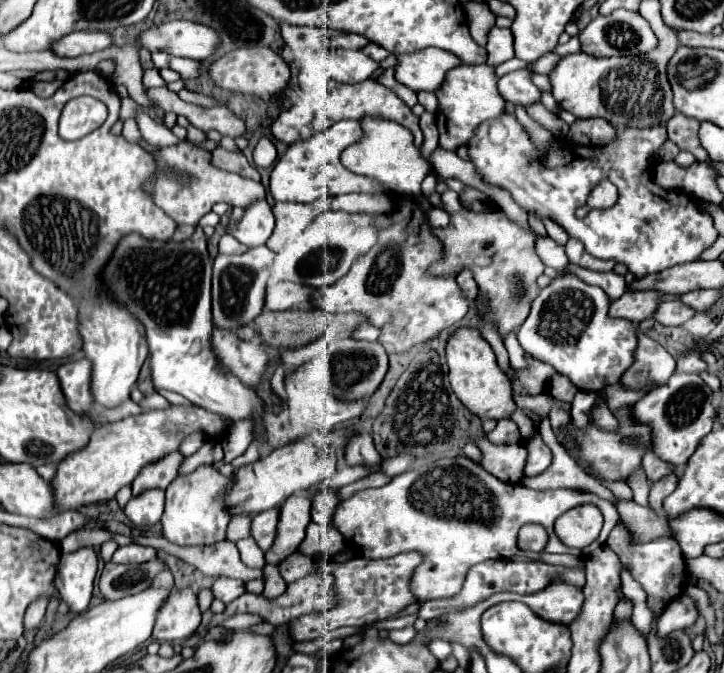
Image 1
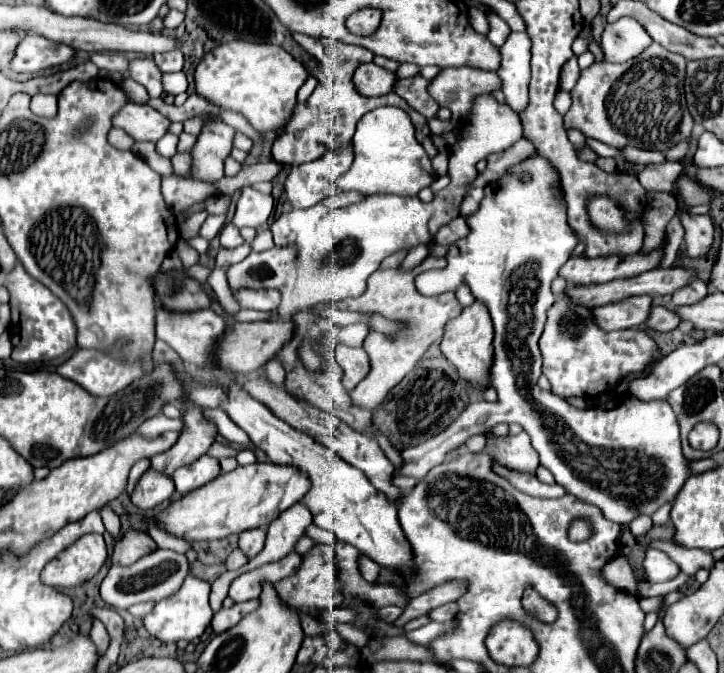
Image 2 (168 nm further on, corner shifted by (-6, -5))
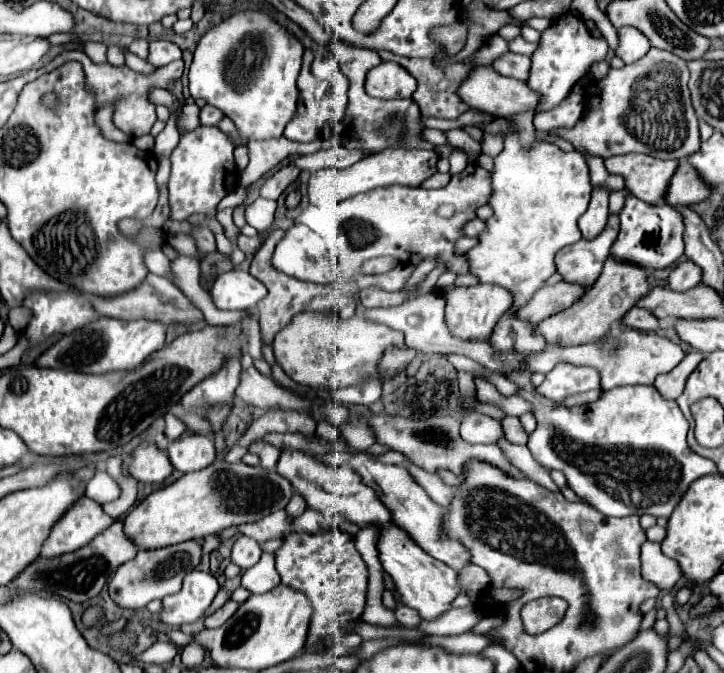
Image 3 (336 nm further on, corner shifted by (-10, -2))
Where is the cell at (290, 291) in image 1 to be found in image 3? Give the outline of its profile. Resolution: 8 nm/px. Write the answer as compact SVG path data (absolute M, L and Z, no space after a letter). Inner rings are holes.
M240 268L220 274L210 288L212 302L220 310L254 308L256 302L264 298L264 294L266 294L264 284L260 284L248 270Z

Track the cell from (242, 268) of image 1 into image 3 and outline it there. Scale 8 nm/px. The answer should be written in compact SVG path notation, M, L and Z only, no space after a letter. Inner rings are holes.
M296 224L286 232L276 246L272 264L280 272L306 282L330 284L336 276L336 266L328 262L322 238L302 224Z

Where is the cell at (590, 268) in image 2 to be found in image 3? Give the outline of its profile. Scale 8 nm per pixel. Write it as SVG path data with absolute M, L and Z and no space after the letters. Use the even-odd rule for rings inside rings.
M628 194L628 198L624 198L624 210L620 212L620 234L612 246L612 254L626 262L636 262L638 266L648 268L648 264L654 264L654 248L684 248L682 232L684 224L676 208L668 204L652 206L634 194Z

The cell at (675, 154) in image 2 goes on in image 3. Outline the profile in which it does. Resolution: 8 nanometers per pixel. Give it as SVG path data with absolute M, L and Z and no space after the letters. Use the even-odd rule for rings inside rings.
M624 154L604 160L608 172L620 174L632 194L650 204L660 204L678 162L658 160L646 154Z

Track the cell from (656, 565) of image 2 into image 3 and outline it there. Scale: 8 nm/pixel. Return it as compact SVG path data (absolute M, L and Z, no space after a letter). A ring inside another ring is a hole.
M646 540L642 544L642 578L658 586L660 590L670 590L680 582L680 568L672 558L664 556L658 542Z

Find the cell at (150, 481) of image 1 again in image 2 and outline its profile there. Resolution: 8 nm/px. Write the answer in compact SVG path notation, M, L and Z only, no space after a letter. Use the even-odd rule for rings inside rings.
M188 403L184 405L186 405L186 413L184 413L186 429L180 433L178 443L170 451L164 451L162 455L150 459L150 469L168 477L176 469L200 459L214 443L214 435L216 435L216 427L202 415L200 407L190 407Z

